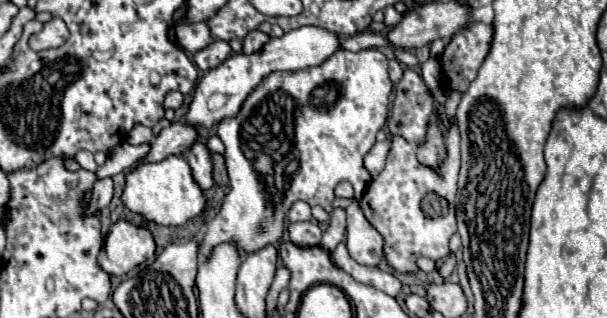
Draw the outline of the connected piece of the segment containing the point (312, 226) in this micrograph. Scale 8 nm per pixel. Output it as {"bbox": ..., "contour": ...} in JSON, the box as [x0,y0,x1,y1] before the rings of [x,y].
{"bbox":[288,222,322,246],"contour":[[[296,222],[288,226],[290,240],[294,244],[306,244],[306,246],[318,246],[322,238],[322,230],[316,222]]]}

